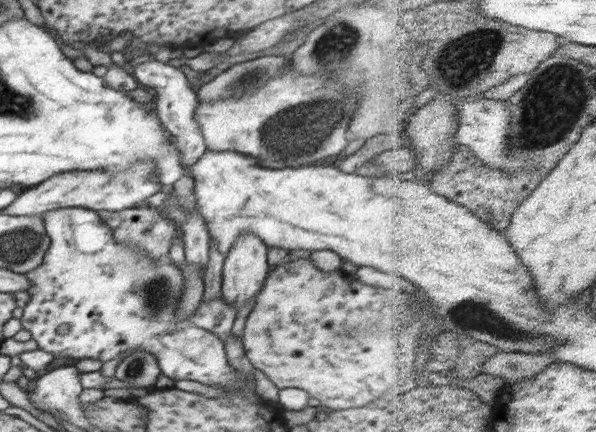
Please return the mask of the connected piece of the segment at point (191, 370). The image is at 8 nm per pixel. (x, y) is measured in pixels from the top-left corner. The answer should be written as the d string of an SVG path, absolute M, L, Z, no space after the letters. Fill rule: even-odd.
M70 207L56 209L54 211L48 211L42 215L43 222L45 224L46 234L50 238L50 246L45 252L42 264L39 264L38 268L32 270L25 274L26 279L30 281L29 289L27 293L30 295L30 300L28 304L23 308L23 314L20 319L22 328L24 330L28 329L31 334L32 340L36 340L39 349L45 350L45 352L50 352L54 358L94 358L100 360L103 363L108 362L108 360L114 360L118 358L122 352L126 354L132 354L133 350L149 352L155 356L156 362L158 363L161 374L168 376L173 381L175 380L195 380L206 384L208 386L226 386L239 387L242 383L252 383L255 384L255 380L252 374L249 374L247 378L239 376L235 370L229 365L229 360L227 359L227 354L225 351L225 344L222 340L212 331L205 330L195 326L190 318L181 321L177 319L177 310L179 310L179 300L184 290L184 276L182 276L182 270L174 265L174 262L169 264L158 264L158 261L151 259L148 255L143 255L139 248L124 247L123 244L118 244L117 240L114 240L114 235L111 228L100 220L96 211L79 208Z

